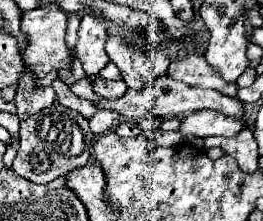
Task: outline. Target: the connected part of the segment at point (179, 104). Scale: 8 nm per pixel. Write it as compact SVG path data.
M160 76L156 80L152 80L148 86L144 86L144 90L132 90L128 88L128 92L124 94L124 98L120 100L100 100L96 104L98 108L108 108L108 110L114 110L130 120L138 120L138 118L182 118L184 114L188 112L194 112L194 110L204 110L204 108L210 108L210 110L216 110L224 116L232 116L232 118L244 118L246 120L246 112L244 112L244 106L240 100L236 98L230 98L230 96L224 96L220 94L218 90L202 90L202 88L190 88L188 84L182 84L182 82L174 82L166 76Z

